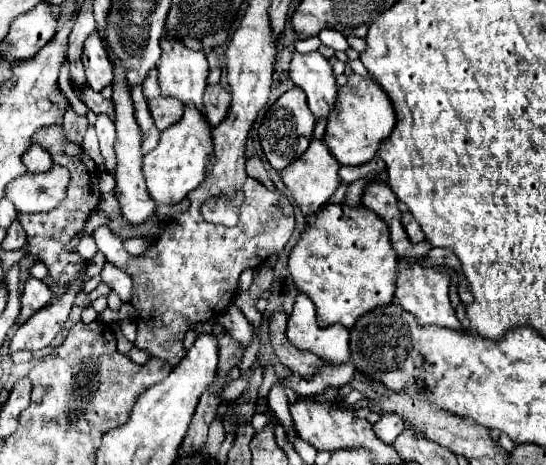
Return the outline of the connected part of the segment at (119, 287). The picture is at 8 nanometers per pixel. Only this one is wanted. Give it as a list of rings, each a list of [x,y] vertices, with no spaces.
[[[106,262],[106,266],[104,266],[100,276],[102,276],[102,282],[106,282],[120,296],[122,302],[130,302],[132,300],[132,290],[134,290],[132,288],[132,280],[130,280],[130,276],[124,270],[120,270],[120,268],[112,266],[110,262]]]

